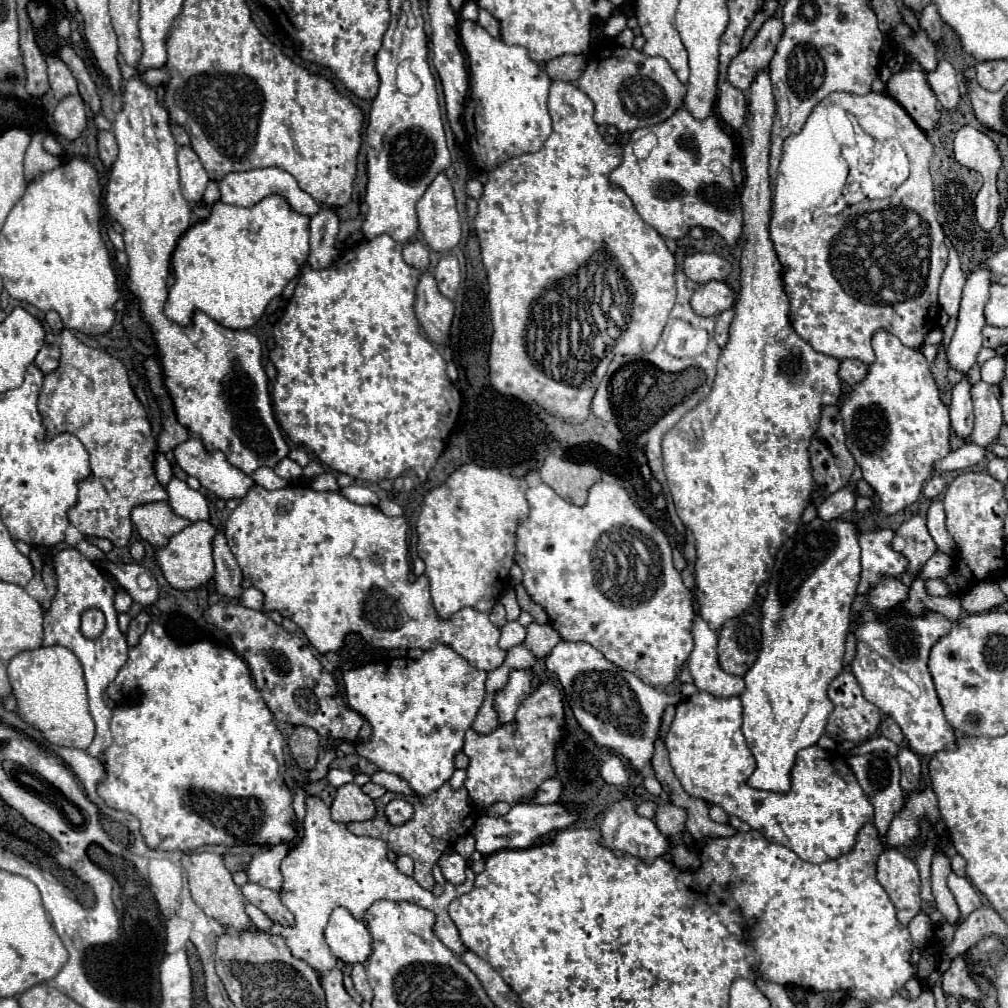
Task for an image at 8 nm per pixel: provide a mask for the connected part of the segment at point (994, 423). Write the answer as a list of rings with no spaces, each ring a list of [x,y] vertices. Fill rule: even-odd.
[[[977,382],[971,388],[971,398],[975,406],[975,428],[971,434],[971,442],[977,446],[991,446],[997,440],[997,434],[1003,426],[1001,404],[997,396],[991,392],[989,384]]]

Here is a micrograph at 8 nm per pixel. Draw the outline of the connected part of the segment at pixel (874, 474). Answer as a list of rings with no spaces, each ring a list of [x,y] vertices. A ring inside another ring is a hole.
[[[879,330],[873,336],[873,350],[877,358],[869,366],[867,378],[861,384],[857,384],[849,396],[843,398],[841,416],[845,420],[847,446],[855,456],[857,464],[861,466],[863,478],[875,488],[877,496],[881,498],[881,510],[885,514],[895,514],[919,498],[923,482],[931,478],[933,462],[951,452],[949,448],[951,422],[949,422],[949,410],[939,400],[937,384],[921,352],[901,346],[901,342],[885,330]]]

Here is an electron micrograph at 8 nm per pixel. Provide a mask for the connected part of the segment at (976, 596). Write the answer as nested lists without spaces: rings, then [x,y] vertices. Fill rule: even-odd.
[[[983,580],[973,584],[965,594],[961,594],[961,606],[969,612],[969,614],[979,614],[985,610],[991,610],[995,606],[999,606],[1001,602],[1005,602],[1005,594],[1001,592],[999,584],[993,580]]]

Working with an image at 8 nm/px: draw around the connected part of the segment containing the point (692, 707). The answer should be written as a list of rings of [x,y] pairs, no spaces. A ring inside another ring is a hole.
[[[697,692],[691,698],[685,698],[677,704],[677,714],[673,718],[673,724],[669,728],[669,734],[665,738],[665,746],[669,750],[669,760],[675,770],[675,776],[679,778],[683,790],[689,796],[701,798],[705,802],[721,806],[727,814],[741,818],[747,822],[753,830],[761,832],[769,842],[777,842],[793,850],[799,858],[807,862],[827,862],[831,858],[837,858],[845,852],[849,852],[855,844],[855,834],[865,822],[873,820],[873,806],[863,794],[853,770],[845,762],[843,756],[839,756],[835,750],[823,750],[821,746],[813,744],[809,748],[803,748],[797,758],[795,766],[791,770],[791,790],[785,794],[779,792],[767,792],[767,790],[753,790],[747,780],[755,770],[755,758],[751,750],[745,744],[745,738],[741,734],[741,700],[737,696],[731,698],[717,698],[709,692]]]

